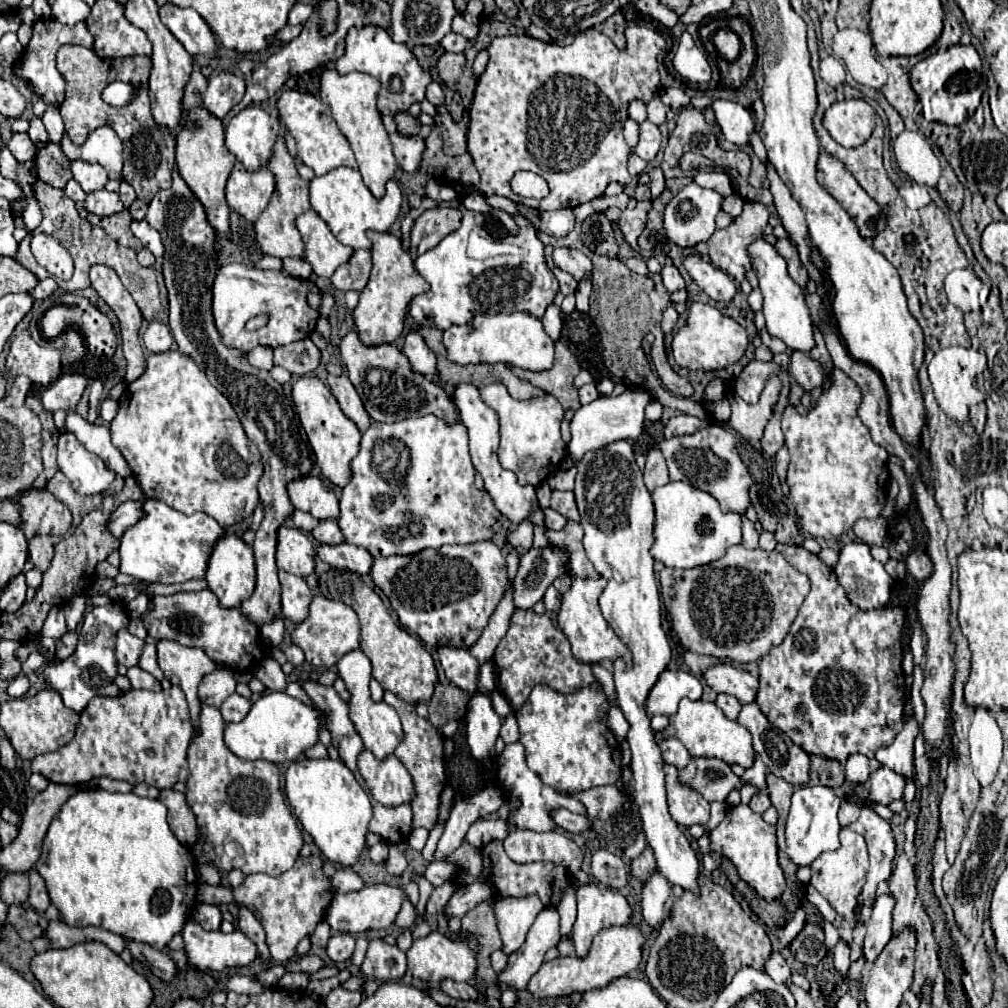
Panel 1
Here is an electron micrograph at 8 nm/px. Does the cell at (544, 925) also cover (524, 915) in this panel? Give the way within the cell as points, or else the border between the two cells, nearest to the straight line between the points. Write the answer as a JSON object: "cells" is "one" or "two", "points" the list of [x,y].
{"cells":"two","points":[[509,956],[524,945],[531,925],[533,925],[537,915],[544,908]]}

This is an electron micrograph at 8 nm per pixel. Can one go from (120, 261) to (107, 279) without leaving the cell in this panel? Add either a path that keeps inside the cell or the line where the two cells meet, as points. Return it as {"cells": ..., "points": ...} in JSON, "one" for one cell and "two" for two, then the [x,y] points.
{"cells":"two","points":[[89,285],[90,270],[93,265],[103,264],[112,267],[121,278],[125,289],[133,296],[137,307],[141,310],[145,323]]}

